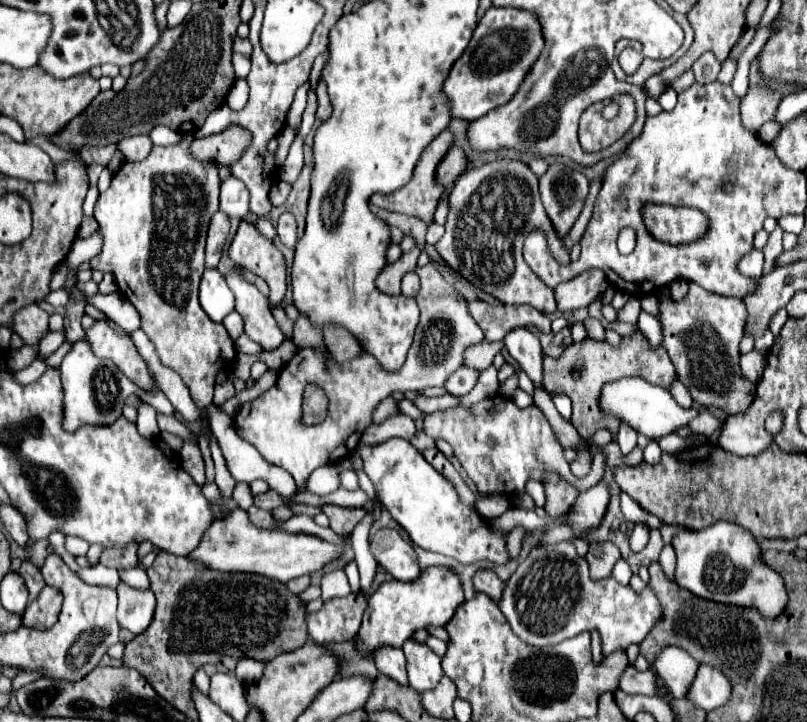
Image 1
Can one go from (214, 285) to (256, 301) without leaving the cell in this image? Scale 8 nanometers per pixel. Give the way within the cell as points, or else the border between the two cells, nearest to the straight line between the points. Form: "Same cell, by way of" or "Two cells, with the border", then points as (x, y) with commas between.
Two cells, with the border (225, 275), (225, 281), (228, 283), (229, 289), (232, 290), (233, 297), (235, 297), (235, 309)

